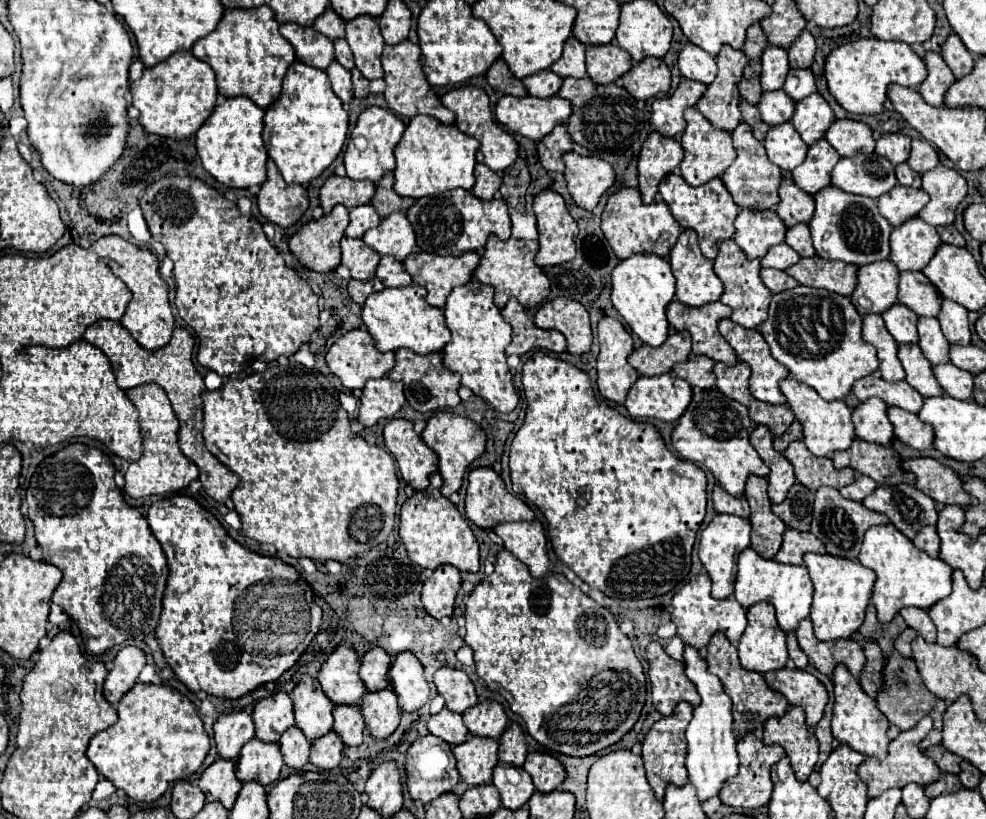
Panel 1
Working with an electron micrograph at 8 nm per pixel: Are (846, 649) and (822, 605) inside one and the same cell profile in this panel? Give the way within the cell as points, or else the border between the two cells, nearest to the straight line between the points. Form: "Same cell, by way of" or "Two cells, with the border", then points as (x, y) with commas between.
Two cells, with the border (810, 618), (813, 624), (815, 637), (819, 641), (837, 642), (841, 639), (851, 638)

